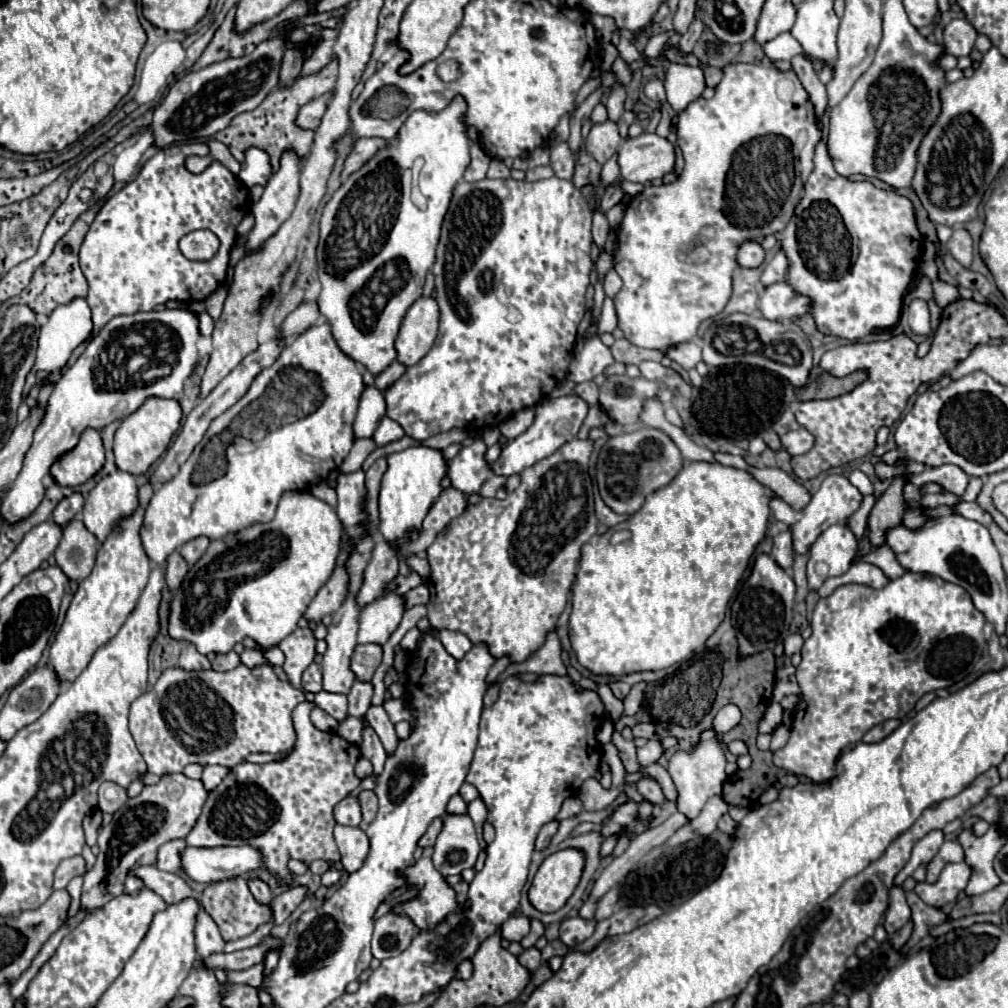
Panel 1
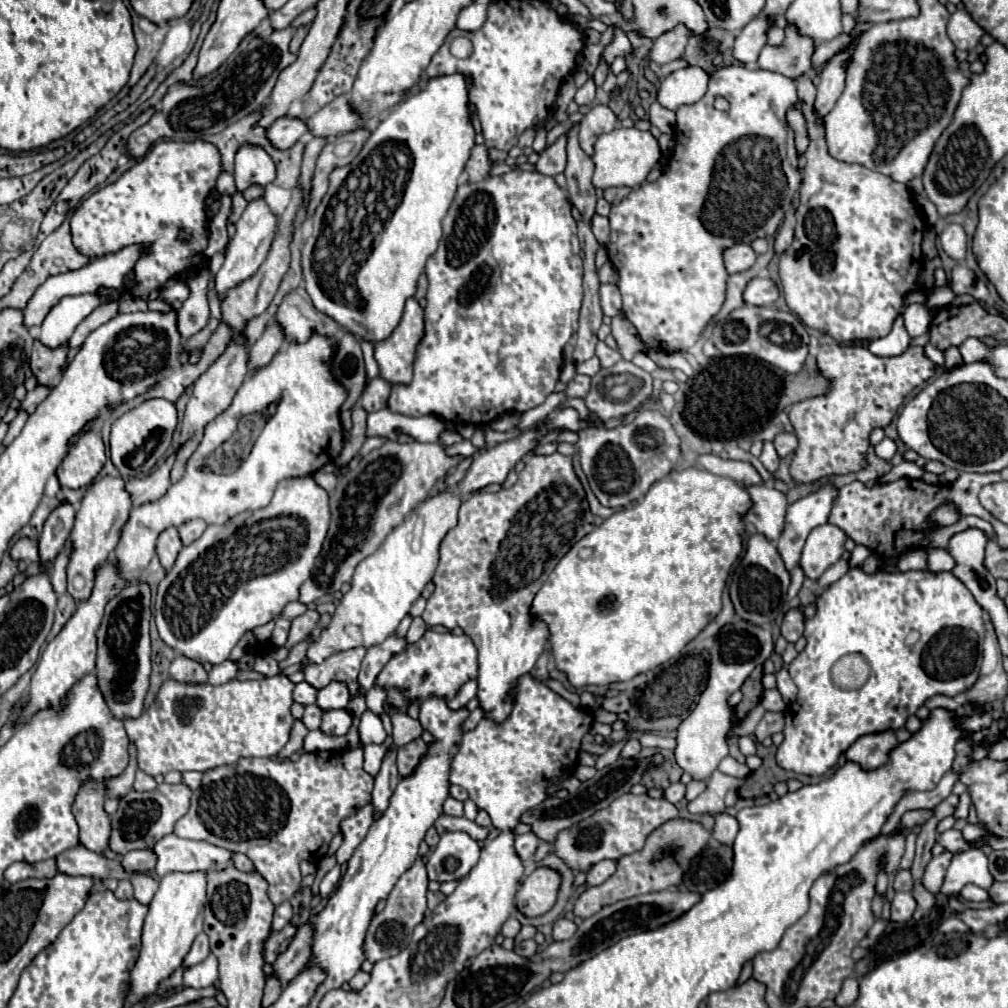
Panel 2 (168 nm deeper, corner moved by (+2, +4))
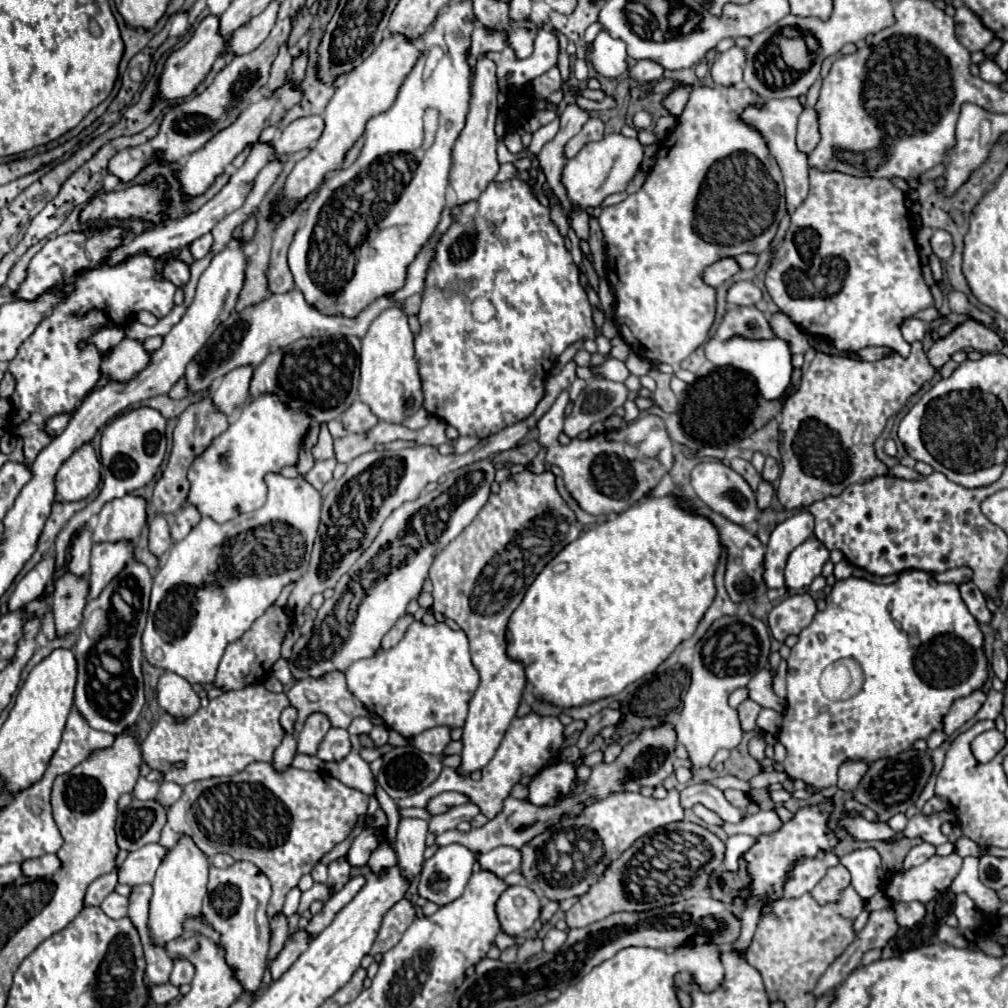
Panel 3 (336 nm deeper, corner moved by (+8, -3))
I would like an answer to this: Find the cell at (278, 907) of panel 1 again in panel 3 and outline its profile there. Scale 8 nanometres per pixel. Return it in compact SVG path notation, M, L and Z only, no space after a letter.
M277 914L275 918L271 918L271 948L267 954L267 962L275 960L275 956L283 950L283 944L287 938L289 938L287 918L283 914Z

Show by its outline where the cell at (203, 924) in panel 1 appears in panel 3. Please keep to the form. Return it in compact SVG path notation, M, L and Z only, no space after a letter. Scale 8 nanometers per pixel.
M173 956L173 972L171 972L171 984L173 986L181 986L181 984L189 984L193 980L193 974L195 974L195 968L191 968L191 964L187 964L187 960L175 960Z

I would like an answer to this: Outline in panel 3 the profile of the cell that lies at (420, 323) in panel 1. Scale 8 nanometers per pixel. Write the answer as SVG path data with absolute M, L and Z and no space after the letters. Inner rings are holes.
M389 308L387 312L381 312L371 322L367 334L363 336L359 400L367 404L377 418L393 424L401 424L405 416L413 416L423 404L419 362L415 358L413 334L407 324L407 314L401 308ZM409 398L413 398L413 406L405 404Z

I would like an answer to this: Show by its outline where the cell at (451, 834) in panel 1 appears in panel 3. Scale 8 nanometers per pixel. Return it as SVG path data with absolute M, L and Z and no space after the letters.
M461 844L439 848L437 854L423 864L419 896L437 906L455 902L471 878L473 864L475 854Z

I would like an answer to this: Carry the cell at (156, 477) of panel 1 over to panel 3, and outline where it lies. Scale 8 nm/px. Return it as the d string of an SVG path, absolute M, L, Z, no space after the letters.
M127 494L123 498L115 498L111 502L107 502L101 512L93 515L87 522L92 530L92 538L95 542L135 542L139 538L139 532L141 528L145 526L147 522L147 508L145 508L145 500L143 498L137 498L133 494Z

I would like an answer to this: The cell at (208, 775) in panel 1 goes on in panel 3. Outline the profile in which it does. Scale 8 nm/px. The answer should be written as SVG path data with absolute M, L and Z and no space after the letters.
M163 782L161 788L159 788L159 792L157 792L157 796L155 796L155 800L161 806L167 808L167 806L175 804L175 800L179 800L181 794L183 794L183 788L179 784L175 784L175 782Z

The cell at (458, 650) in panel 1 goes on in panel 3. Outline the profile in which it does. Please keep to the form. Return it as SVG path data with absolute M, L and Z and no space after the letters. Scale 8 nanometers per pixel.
M415 620L405 636L389 650L379 650L375 656L367 660L359 660L351 664L345 672L349 692L361 700L361 704L375 716L383 720L387 728L393 728L403 738L415 738L421 732L435 728L435 726L449 726L461 728L467 718L467 706L471 696L479 686L479 672L475 670L471 656L469 656L469 640L463 630L453 630L445 622L435 622L433 626Z

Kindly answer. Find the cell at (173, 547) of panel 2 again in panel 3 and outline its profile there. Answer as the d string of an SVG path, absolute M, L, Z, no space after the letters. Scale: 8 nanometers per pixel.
M155 514L149 522L149 550L157 558L163 558L171 544L173 544L173 540L171 540L171 534L169 534L167 520L161 514Z

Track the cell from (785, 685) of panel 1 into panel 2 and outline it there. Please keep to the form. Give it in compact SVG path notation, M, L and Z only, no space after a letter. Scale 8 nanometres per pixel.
M767 689L767 691L763 693L761 705L763 705L767 711L783 711L783 709L785 709L785 703L783 703L781 693L779 693L777 689Z

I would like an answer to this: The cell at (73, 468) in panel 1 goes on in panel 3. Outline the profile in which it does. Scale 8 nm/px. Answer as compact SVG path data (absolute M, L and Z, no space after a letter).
M83 444L57 472L55 486L57 494L65 502L87 498L99 484L99 460L91 444Z

